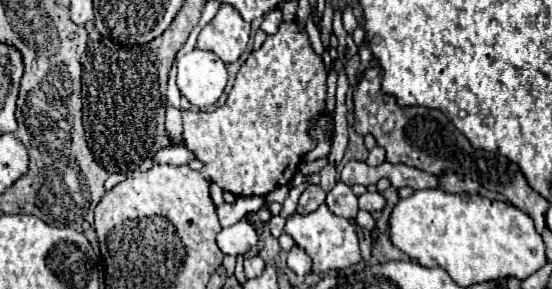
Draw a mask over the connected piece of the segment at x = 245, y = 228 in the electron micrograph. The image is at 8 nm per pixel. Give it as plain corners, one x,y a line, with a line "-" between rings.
239,221
231,227
221,229
221,233
217,235
217,245
225,255
245,255
249,249
253,249
257,245
257,231
253,229
253,225

